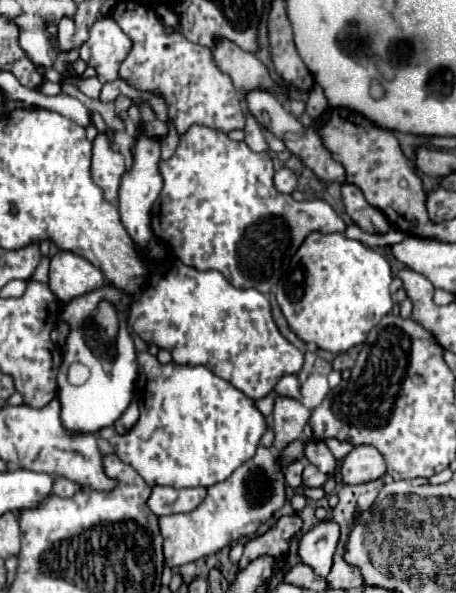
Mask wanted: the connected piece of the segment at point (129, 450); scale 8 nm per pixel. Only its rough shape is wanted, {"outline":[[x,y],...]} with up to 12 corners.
{"outline":[[134,335],[138,423],[100,435],[150,485],[210,487],[268,429],[206,367]]}

